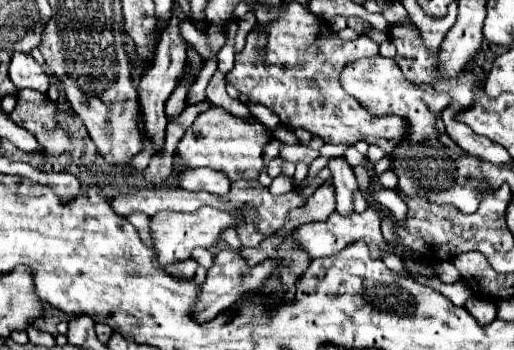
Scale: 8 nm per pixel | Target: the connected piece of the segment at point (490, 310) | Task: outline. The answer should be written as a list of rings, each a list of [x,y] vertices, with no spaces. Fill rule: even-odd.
[[[473,296],[473,298],[469,298],[469,300],[465,302],[465,310],[467,310],[473,318],[477,318],[481,326],[493,322],[495,316],[497,316],[497,306],[495,306],[489,298],[477,298],[477,296]]]

